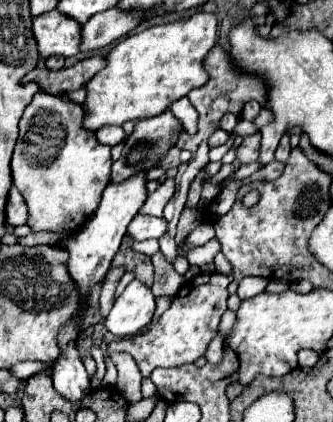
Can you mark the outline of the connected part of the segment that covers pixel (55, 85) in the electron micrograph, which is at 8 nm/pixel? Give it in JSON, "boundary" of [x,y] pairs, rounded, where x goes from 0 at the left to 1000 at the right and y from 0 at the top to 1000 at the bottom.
{"boundary":[[[273,133],[219,152],[213,161],[189,161],[171,171],[153,171],[135,156],[111,156],[69,185],[69,199],[111,194],[117,213],[159,227],[183,227],[249,209],[255,194],[267,194],[309,161],[309,152],[315,152],[309,133]]]}

